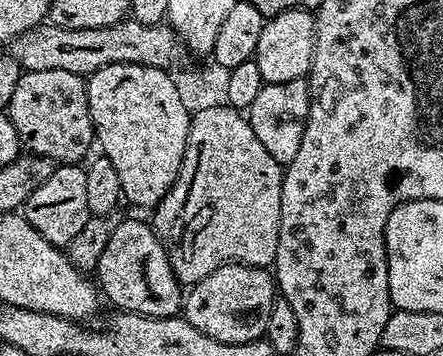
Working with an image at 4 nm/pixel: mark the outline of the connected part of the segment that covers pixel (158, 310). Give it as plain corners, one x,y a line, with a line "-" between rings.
126,220
115,223
112,238
108,238
108,246
104,246
104,254
100,254
96,269
96,284
101,295
106,296
115,305
115,309
124,312
135,312
141,316
177,316
184,304
184,288
178,283
176,274
168,262
168,254
164,246
158,241
153,227
142,220

